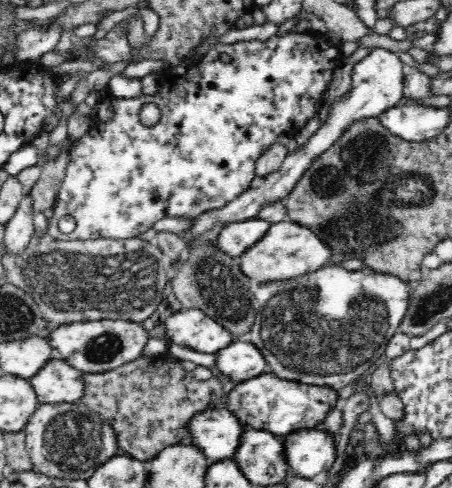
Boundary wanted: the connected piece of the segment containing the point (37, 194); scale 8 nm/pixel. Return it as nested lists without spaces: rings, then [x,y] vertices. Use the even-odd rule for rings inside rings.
[[[62,150],[62,153],[49,158],[49,161],[41,166],[39,179],[31,189],[34,211],[44,212],[55,205],[62,181],[66,179],[68,163],[69,153]]]

